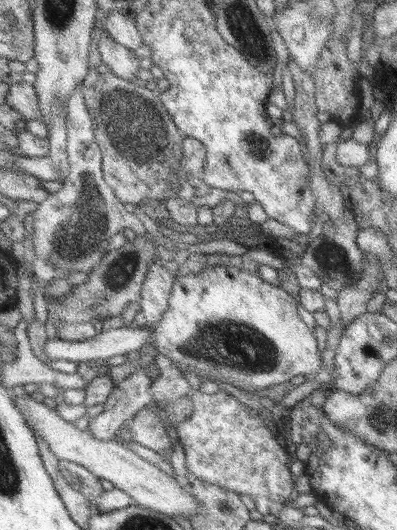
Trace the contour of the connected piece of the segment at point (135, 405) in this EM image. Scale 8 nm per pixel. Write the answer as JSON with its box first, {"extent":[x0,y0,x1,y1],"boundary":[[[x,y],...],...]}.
{"extent":[86,344,159,440],"boundary":[[[151,344],[139,348],[139,365],[135,372],[128,374],[123,380],[118,382],[118,385],[111,389],[105,402],[102,404],[103,410],[96,416],[92,416],[88,419],[86,430],[93,438],[99,440],[114,438],[119,427],[129,422],[130,418],[133,417],[137,411],[151,404],[151,401],[153,401],[153,397],[151,397],[151,393],[149,393],[151,380],[149,376],[147,376],[145,369],[147,369],[151,363],[155,362],[155,358],[158,355],[159,352],[157,352]]]}

